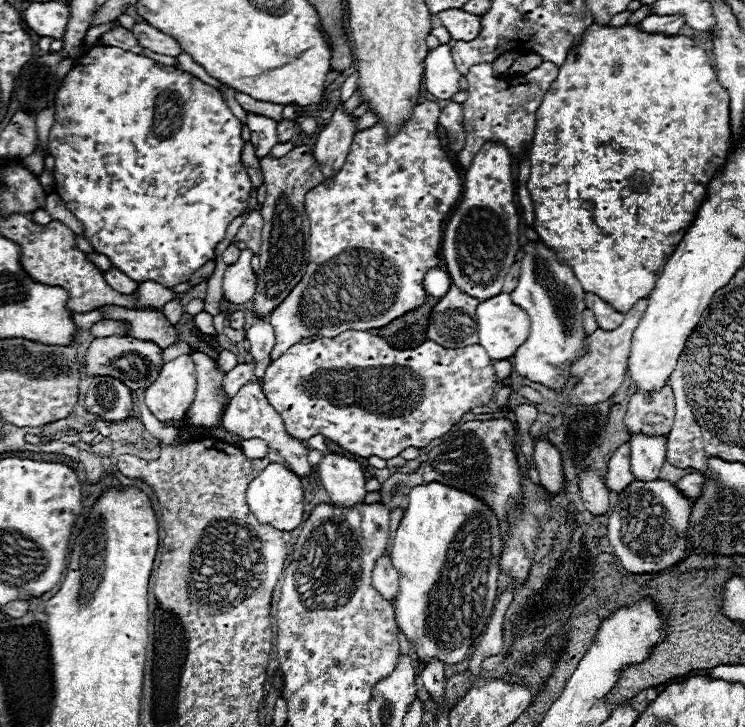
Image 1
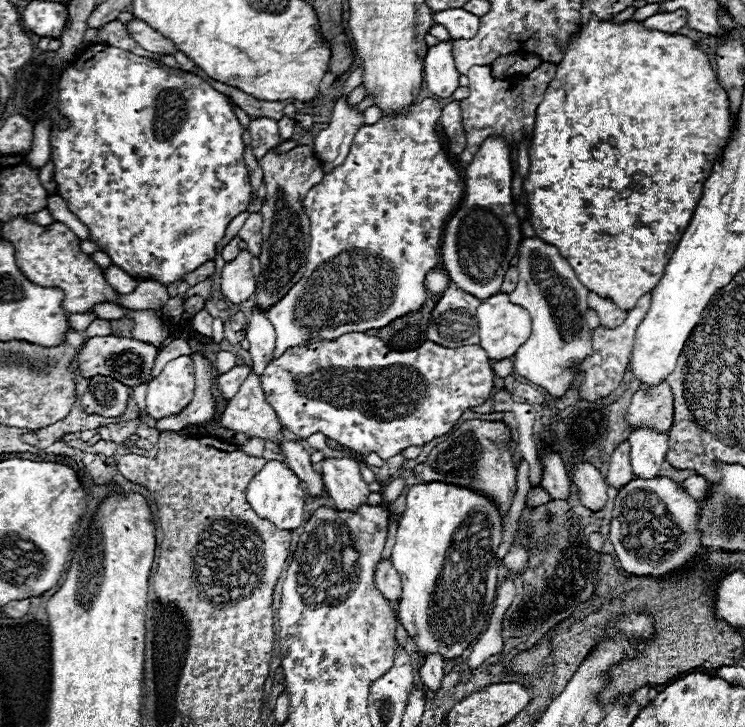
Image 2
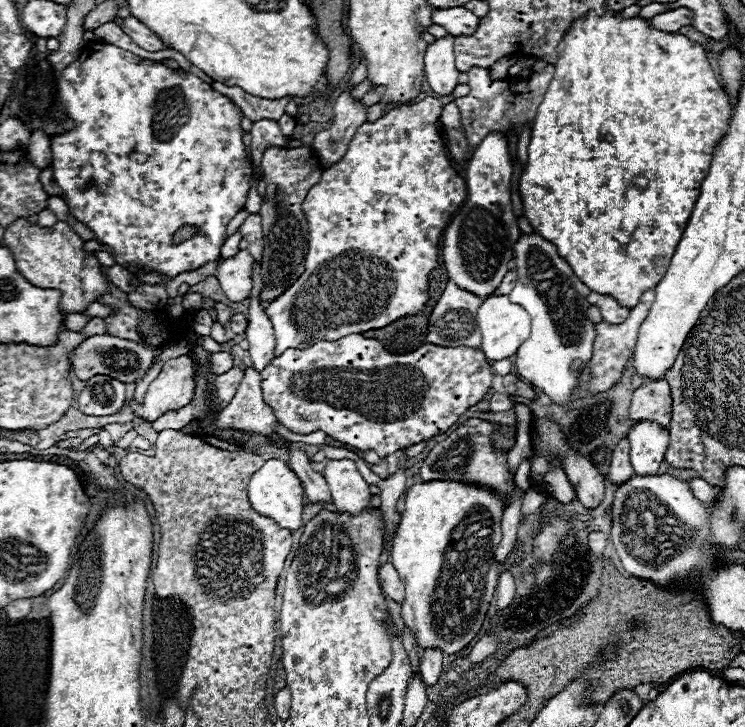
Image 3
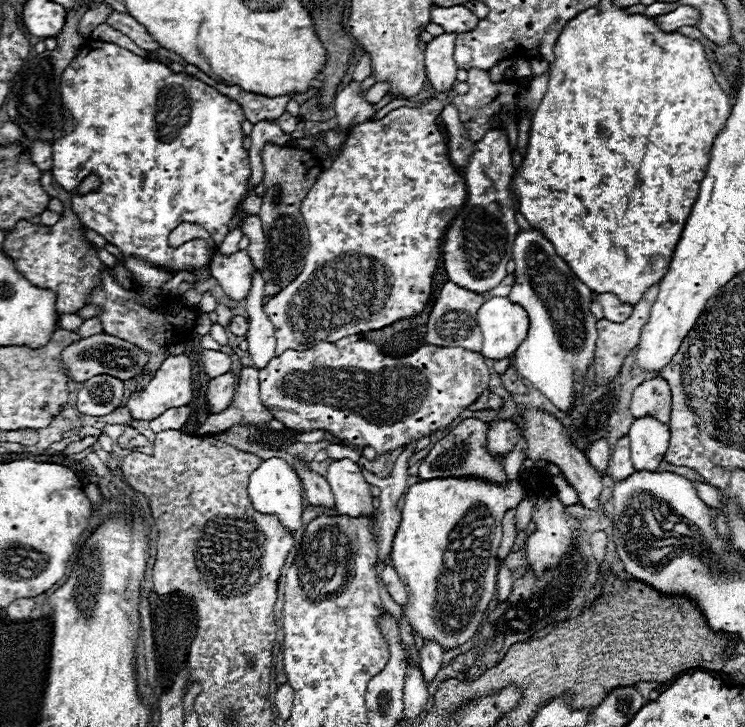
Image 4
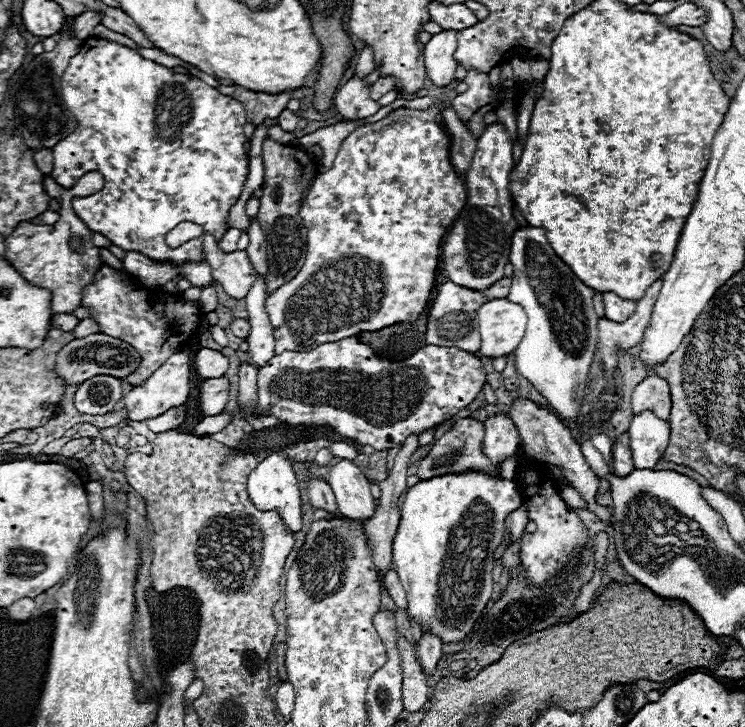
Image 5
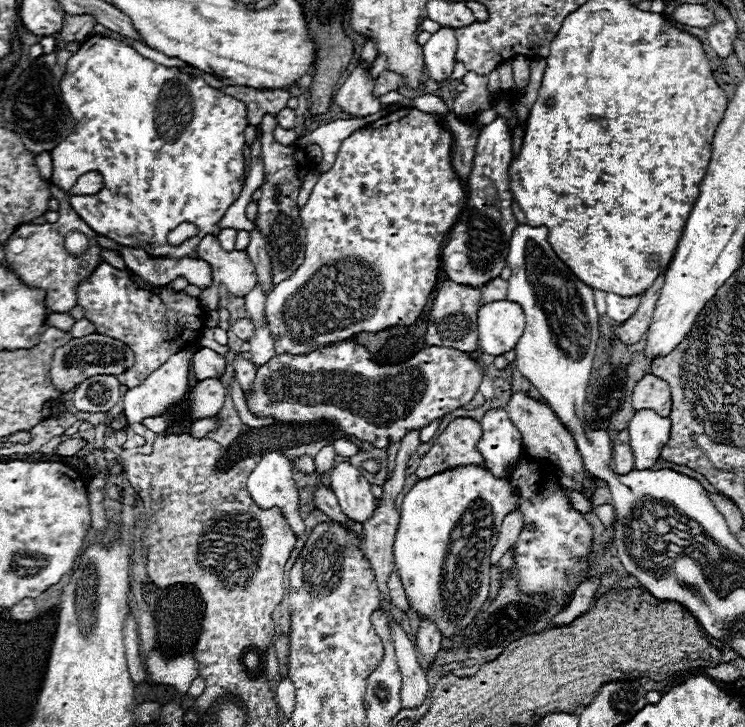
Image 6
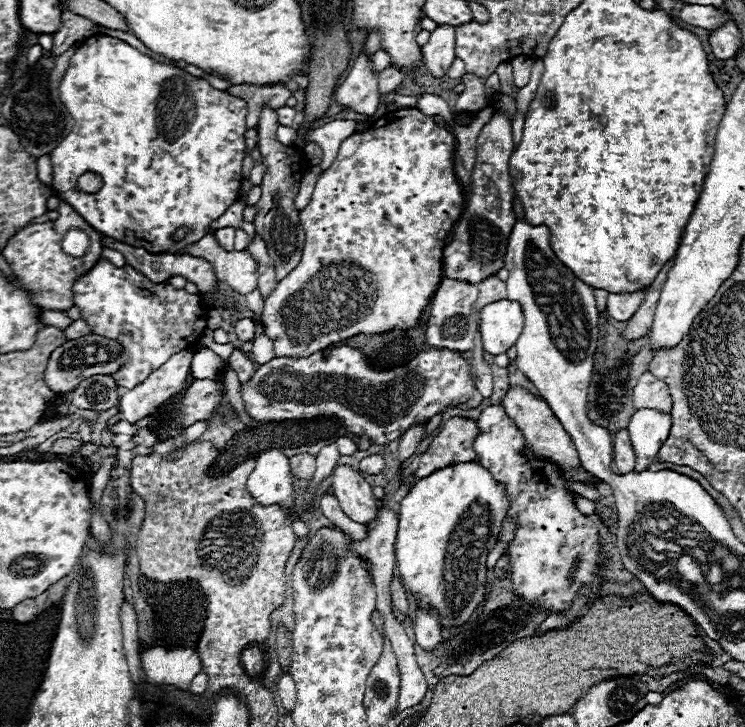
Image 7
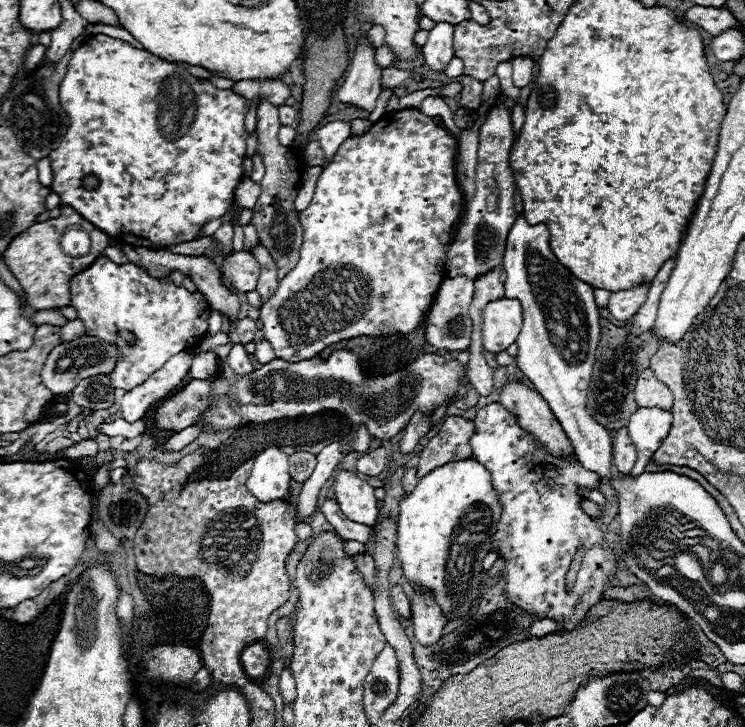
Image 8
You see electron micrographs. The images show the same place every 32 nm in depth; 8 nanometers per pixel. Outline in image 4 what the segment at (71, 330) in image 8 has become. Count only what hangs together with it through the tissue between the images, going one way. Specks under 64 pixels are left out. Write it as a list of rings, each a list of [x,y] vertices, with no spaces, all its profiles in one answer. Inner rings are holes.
[[[90,318],[90,320],[86,320],[82,326],[80,326],[80,330],[78,330],[78,334],[82,336],[82,338],[88,338],[88,336],[92,336],[92,334],[102,334],[104,330],[102,330],[102,322],[98,320],[98,318]]]

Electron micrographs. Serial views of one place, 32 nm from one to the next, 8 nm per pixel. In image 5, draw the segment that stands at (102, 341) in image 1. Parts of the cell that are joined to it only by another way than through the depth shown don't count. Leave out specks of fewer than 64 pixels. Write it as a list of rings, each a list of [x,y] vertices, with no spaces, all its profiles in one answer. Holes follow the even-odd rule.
[[[92,334],[86,338],[72,340],[68,346],[64,346],[58,352],[56,372],[66,380],[66,384],[80,384],[80,382],[84,382],[92,376],[98,376],[98,374],[126,378],[128,374],[132,374],[136,370],[138,364],[140,364],[140,354],[128,342],[106,336],[106,334]]]

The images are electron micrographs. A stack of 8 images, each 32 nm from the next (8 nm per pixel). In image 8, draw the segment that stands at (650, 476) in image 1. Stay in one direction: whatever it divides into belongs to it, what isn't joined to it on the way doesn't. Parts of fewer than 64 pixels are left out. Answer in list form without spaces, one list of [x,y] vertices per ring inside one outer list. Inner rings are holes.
[[[638,408],[628,424],[632,444],[636,446],[638,460],[630,474],[638,476],[644,472],[646,464],[652,462],[654,452],[660,448],[672,426],[672,414],[660,408]]]

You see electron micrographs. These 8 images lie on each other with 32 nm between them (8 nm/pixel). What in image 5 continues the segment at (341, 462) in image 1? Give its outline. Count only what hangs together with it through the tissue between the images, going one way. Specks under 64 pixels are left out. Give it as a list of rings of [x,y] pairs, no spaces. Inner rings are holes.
[[[340,460],[340,462],[334,462],[330,466],[330,472],[328,472],[328,484],[336,496],[336,504],[338,504],[338,510],[340,514],[348,516],[348,518],[356,518],[356,520],[366,520],[374,514],[374,496],[370,494],[370,482],[366,480],[366,476],[362,474],[362,470],[352,462],[352,460]]]

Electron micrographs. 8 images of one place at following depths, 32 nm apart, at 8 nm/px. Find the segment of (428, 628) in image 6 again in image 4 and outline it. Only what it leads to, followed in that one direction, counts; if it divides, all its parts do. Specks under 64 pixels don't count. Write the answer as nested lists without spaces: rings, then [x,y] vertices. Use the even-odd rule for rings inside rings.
[[[430,642],[430,644],[424,644],[418,654],[420,654],[420,672],[424,674],[426,682],[432,682],[442,668],[444,650],[438,644]]]

